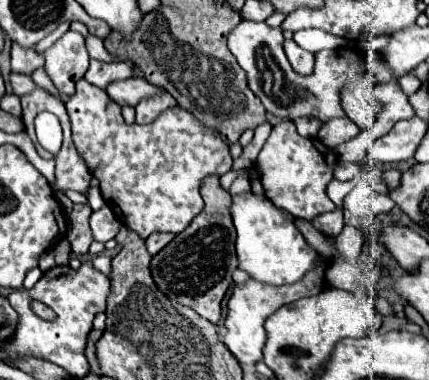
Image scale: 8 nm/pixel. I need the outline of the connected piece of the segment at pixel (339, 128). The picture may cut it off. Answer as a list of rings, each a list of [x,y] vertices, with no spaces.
[[[330,119],[318,133],[318,139],[324,145],[328,145],[330,149],[334,149],[336,145],[340,145],[356,135],[358,135],[358,125],[354,125],[350,119]]]

